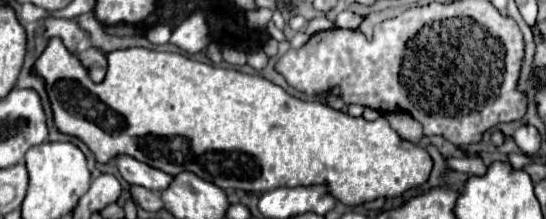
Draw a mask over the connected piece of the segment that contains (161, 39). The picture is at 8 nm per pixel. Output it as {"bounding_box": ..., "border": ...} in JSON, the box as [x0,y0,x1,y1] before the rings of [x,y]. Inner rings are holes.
{"bounding_box":[146,23,172,46],"border":[[[158,23],[147,31],[146,38],[152,42],[152,44],[162,46],[162,44],[169,42],[171,34],[172,29],[168,25]]]}

